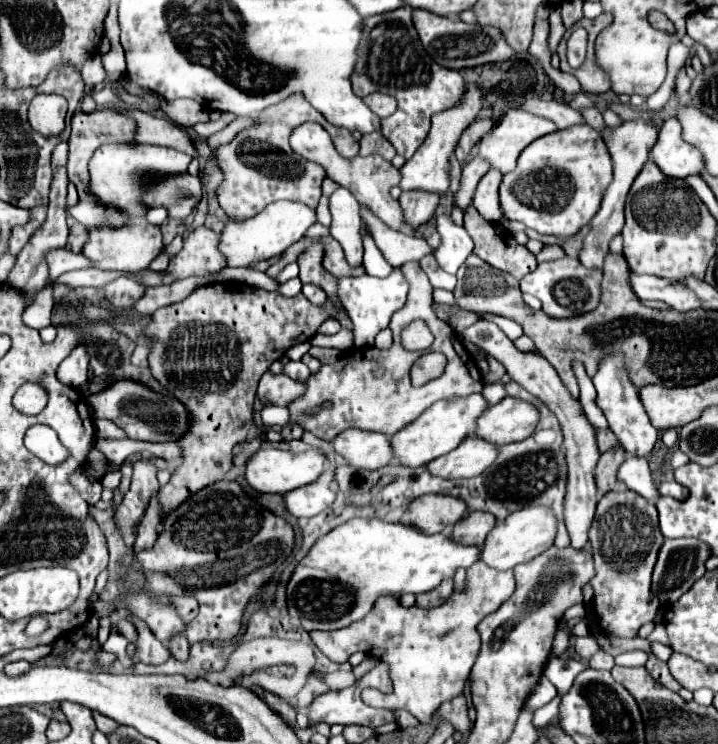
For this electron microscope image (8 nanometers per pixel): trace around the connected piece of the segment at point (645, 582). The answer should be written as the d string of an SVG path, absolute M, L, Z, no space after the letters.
M627 489L605 493L597 503L589 543L595 559L595 577L589 581L595 591L591 607L599 631L619 639L637 637L639 627L653 621L655 611L661 607L651 593L651 573L663 543L655 505Z

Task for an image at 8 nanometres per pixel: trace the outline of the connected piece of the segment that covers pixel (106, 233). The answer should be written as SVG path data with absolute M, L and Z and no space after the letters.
M109 143L95 151L95 155L89 161L89 193L97 197L97 201L105 207L117 209L127 215L127 223L123 227L91 227L87 229L87 241L81 249L81 255L85 255L95 269L101 271L119 271L125 273L129 279L141 283L135 275L149 267L149 263L161 253L163 249L163 235L157 225L151 225L145 217L149 207L143 203L143 195L147 189L151 189L153 183L183 175L187 173L187 167L193 157L177 153L167 147L151 147L151 173L147 175L143 171L143 161L139 161L139 143Z

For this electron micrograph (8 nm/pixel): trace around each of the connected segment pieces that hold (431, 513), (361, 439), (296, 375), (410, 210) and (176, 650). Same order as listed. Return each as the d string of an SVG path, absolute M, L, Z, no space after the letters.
M429 493L411 503L411 511L401 517L401 523L415 523L421 531L443 533L453 529L457 521L469 515L467 503L461 497L447 493Z
M347 429L335 437L335 451L359 469L381 469L393 463L395 453L391 439L381 433Z
M289 361L283 369L283 373L287 373L291 379L304 382L311 375L309 368L301 361Z
M403 191L399 197L403 207L403 219L409 227L421 227L435 215L439 195L423 195L419 191Z
M181 637L171 639L169 649L171 649L171 655L173 655L175 659L179 659L179 661L185 661L185 659L189 657L189 643L187 643L185 639L181 639Z

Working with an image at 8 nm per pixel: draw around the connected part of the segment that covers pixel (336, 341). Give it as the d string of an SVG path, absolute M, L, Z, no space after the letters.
M341 329L335 335L321 335L321 333L317 333L309 343L317 345L317 347L335 347L335 349L347 351L347 349L353 347L353 333L347 331L347 329Z

